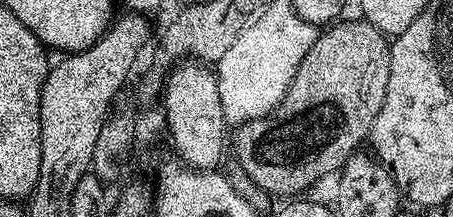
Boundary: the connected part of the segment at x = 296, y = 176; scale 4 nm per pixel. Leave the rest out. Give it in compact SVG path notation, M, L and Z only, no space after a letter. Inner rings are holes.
M363 18L357 20L344 20L333 23L331 26L325 27L319 33L314 42L314 46L310 46L310 51L306 53L306 58L302 58L302 66L298 66L298 74L294 74L294 82L290 82L290 90L286 90L286 94L282 98L282 102L278 102L278 106L274 110L270 110L270 114L266 114L262 118L254 118L246 123L239 125L231 133L230 136L230 152L236 155L236 160L240 163L242 171L248 175L248 180L256 188L261 188L264 192L269 192L272 196L288 196L284 198L296 198L307 190L311 184L319 182L323 176L339 173L345 162L351 156L355 156L360 144L369 139L374 126L374 118L378 118L378 110L382 110L382 102L386 98L386 82L390 82L390 40L384 33L379 32L374 25L369 24Z

